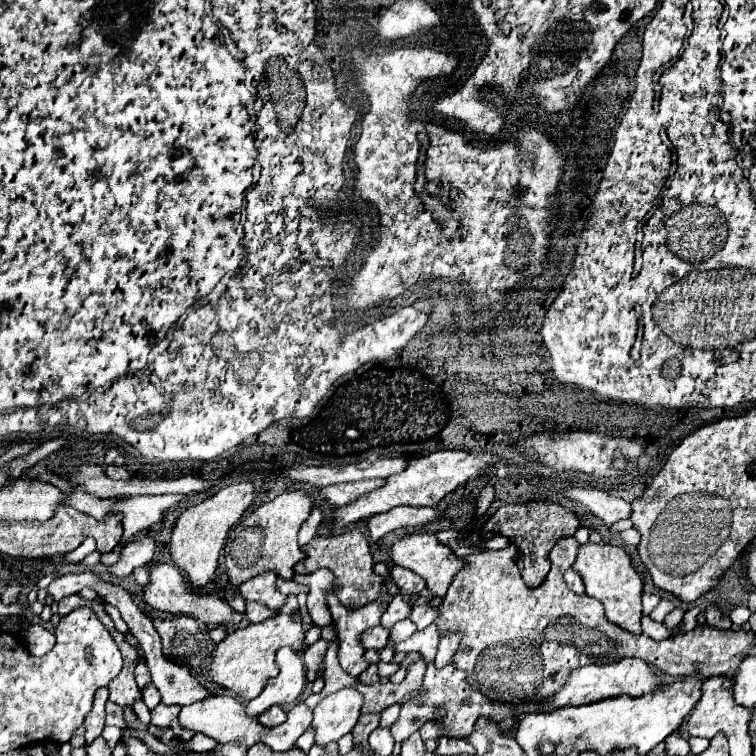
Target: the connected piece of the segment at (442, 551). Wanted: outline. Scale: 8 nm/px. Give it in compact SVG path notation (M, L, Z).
M412 534L412 536L396 540L390 546L390 556L392 556L394 564L398 564L402 568L408 568L408 570L416 572L418 576L422 576L426 580L428 590L438 598L446 596L446 590L448 590L454 574L464 568L464 562L448 546L440 544L436 540L436 536L432 536L432 534Z

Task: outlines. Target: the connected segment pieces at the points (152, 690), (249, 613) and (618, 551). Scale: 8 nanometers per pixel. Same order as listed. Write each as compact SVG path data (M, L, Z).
M152 682L148 683L142 690L142 701L145 705L152 710L161 702L161 697Z
M246 601L246 611L244 615L250 623L259 623L265 619L273 617L278 613L278 610L272 610L261 602Z
M584 544L578 550L578 558L572 566L584 580L586 594L600 600L606 610L606 618L620 626L622 630L628 630L632 634L642 634L640 618L642 618L642 580L636 574L636 570L630 564L628 554L620 546L610 544Z

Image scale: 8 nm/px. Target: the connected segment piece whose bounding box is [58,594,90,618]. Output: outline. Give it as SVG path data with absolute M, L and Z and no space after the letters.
M73 594L63 598L58 603L58 614L62 618L73 610L85 606L90 606L90 602L81 598L78 594Z

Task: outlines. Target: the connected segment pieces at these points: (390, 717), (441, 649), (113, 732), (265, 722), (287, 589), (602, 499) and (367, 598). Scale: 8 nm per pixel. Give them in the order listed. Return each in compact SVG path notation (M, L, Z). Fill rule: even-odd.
M392 705L381 714L380 727L390 727L396 721L400 713L401 705Z
M448 632L446 636L440 636L440 644L438 644L438 652L436 652L436 666L446 666L452 660L458 644L460 644L458 632L456 634Z
M105 726L101 735L106 738L110 748L114 749L122 736L122 731L115 726Z
M280 706L266 710L266 712L264 712L264 714L258 718L258 722L260 722L262 726L266 726L266 728L278 726L278 724L282 724L284 720L286 720L286 712L284 712Z
M278 578L278 590L282 592L282 594L300 594L300 592L304 592L304 594L308 594L308 586L302 586L302 584L298 584L298 582L294 582L294 580L290 580L290 582L286 582L286 580L282 580L282 578Z
M570 486L570 498L584 504L594 516L602 518L606 526L612 526L618 520L630 518L630 504L610 496L604 490L596 490L588 486Z
M352 528L338 536L314 536L308 546L304 546L306 558L296 564L296 574L312 574L320 568L328 568L336 580L334 580L334 594L338 600L348 608L360 608L366 602L372 602L380 596L382 590L382 578L374 574L374 562L368 548L366 536Z

